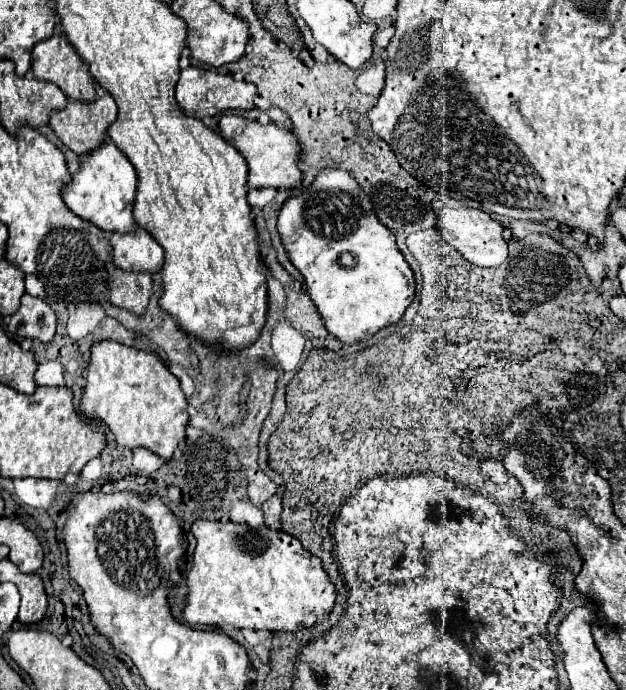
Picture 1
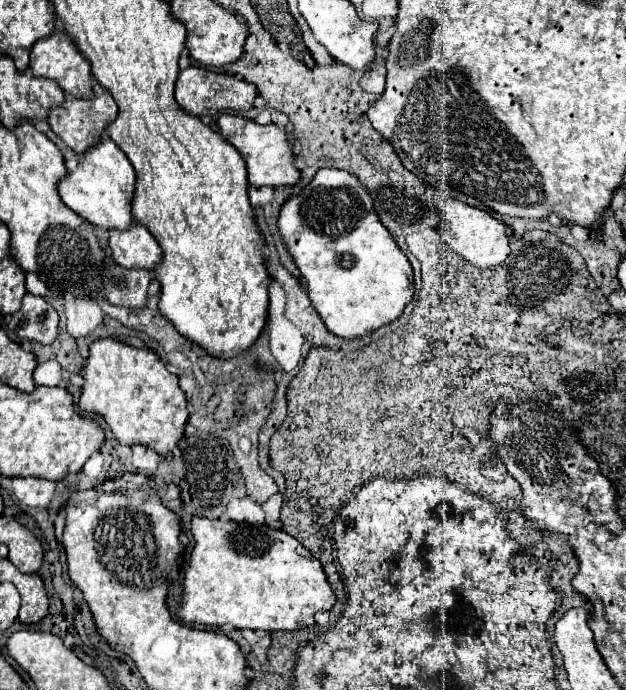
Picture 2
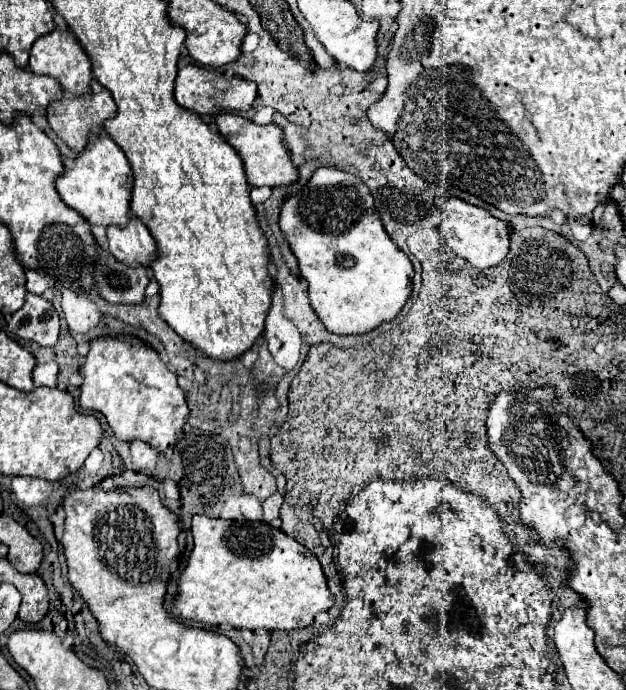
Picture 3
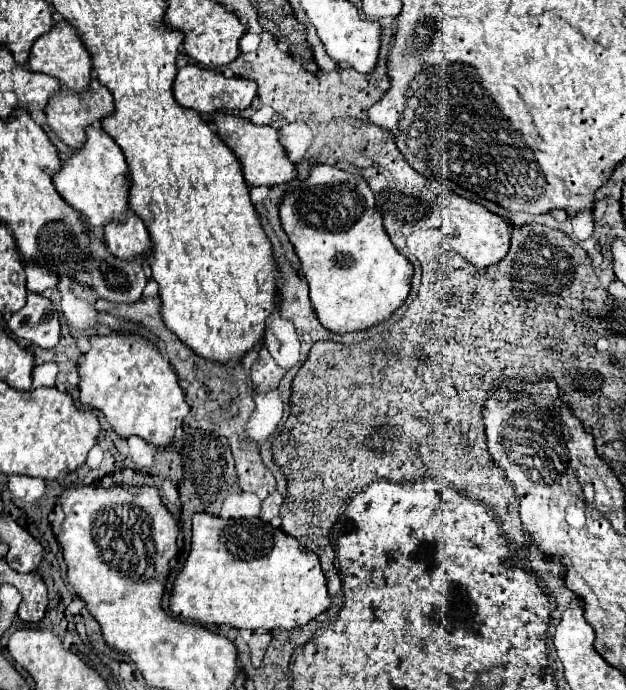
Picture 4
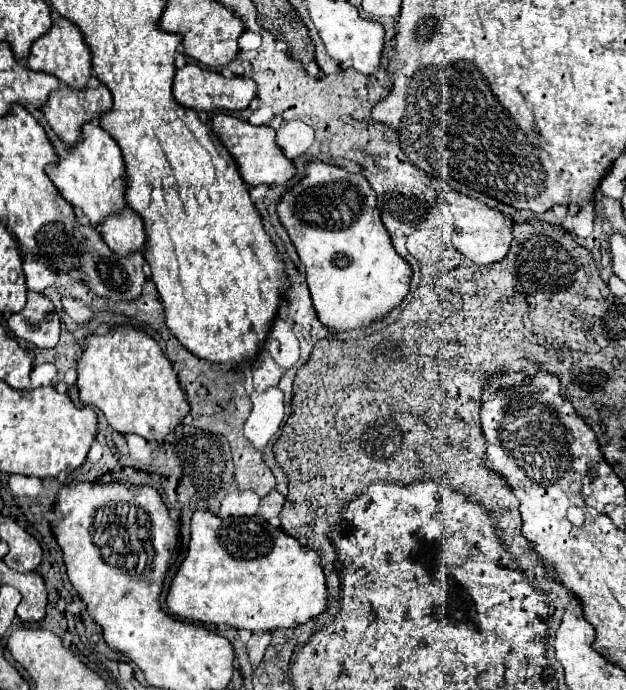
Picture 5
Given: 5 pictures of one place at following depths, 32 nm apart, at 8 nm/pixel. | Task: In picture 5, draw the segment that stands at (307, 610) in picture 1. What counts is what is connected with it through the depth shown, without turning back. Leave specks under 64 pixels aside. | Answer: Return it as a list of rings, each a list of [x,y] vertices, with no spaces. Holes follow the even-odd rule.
[[[198,510],[192,516],[188,556],[172,578],[166,604],[168,610],[182,620],[270,632],[276,628],[294,628],[322,614],[326,610],[326,580],[320,568],[320,556],[284,530],[268,524],[262,516],[220,518],[208,510]]]

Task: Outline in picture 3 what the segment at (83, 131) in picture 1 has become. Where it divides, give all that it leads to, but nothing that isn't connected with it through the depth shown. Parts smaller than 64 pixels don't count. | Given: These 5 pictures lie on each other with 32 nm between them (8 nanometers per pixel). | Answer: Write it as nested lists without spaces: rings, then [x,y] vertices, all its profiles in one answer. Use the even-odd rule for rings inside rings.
[[[102,88],[102,92],[92,94],[92,98],[88,94],[88,96],[62,96],[58,100],[52,100],[48,106],[46,118],[48,118],[50,128],[58,134],[58,138],[64,140],[72,150],[80,152],[86,146],[88,132],[100,130],[102,122],[112,118],[114,114],[116,114],[116,104],[112,100],[112,94],[106,88]]]

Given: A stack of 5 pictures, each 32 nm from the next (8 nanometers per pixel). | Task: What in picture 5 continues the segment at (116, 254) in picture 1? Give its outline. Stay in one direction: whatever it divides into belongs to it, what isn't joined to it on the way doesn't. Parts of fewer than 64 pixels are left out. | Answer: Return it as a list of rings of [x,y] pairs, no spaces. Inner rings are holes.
[[[130,206],[122,208],[122,212],[110,214],[100,224],[100,234],[108,248],[120,256],[130,254],[132,250],[142,250],[146,240],[142,218]]]

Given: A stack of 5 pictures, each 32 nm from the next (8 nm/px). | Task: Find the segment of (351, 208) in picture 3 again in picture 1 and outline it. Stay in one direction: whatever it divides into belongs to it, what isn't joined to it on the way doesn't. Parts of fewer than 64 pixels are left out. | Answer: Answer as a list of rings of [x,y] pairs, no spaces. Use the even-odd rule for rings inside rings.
[[[332,168],[322,170],[300,196],[292,196],[284,202],[276,226],[292,264],[304,276],[308,294],[332,336],[352,344],[370,338],[380,328],[390,326],[402,318],[416,290],[412,268],[398,250],[392,232],[376,218],[370,196],[358,186],[352,174]],[[342,254],[352,254],[354,266],[344,266]]]

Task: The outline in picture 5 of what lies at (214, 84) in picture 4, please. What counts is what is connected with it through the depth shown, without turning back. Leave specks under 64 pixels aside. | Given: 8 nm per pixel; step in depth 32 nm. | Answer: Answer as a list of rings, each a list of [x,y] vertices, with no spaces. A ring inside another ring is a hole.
[[[186,64],[180,70],[176,70],[174,76],[174,98],[178,100],[178,104],[192,108],[192,110],[244,110],[248,108],[250,100],[254,98],[256,92],[256,84],[250,78],[242,78],[242,76],[234,76],[234,78],[224,78],[220,72],[212,72],[212,70],[204,70],[196,64]]]

